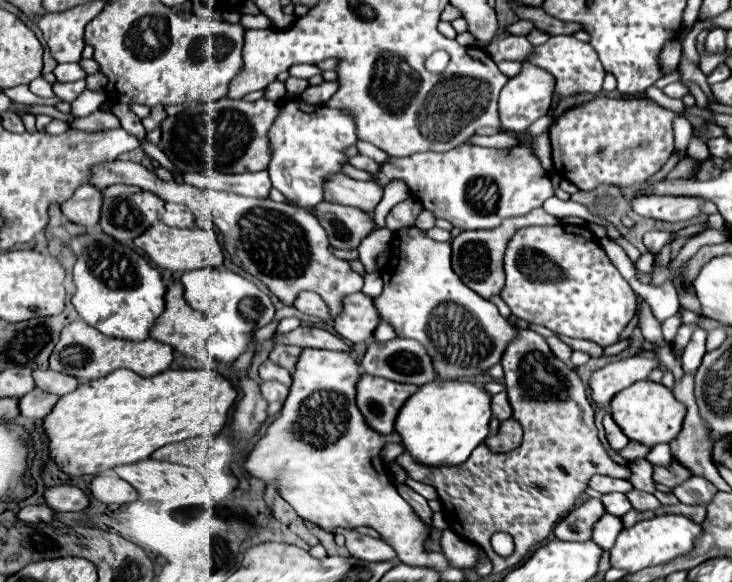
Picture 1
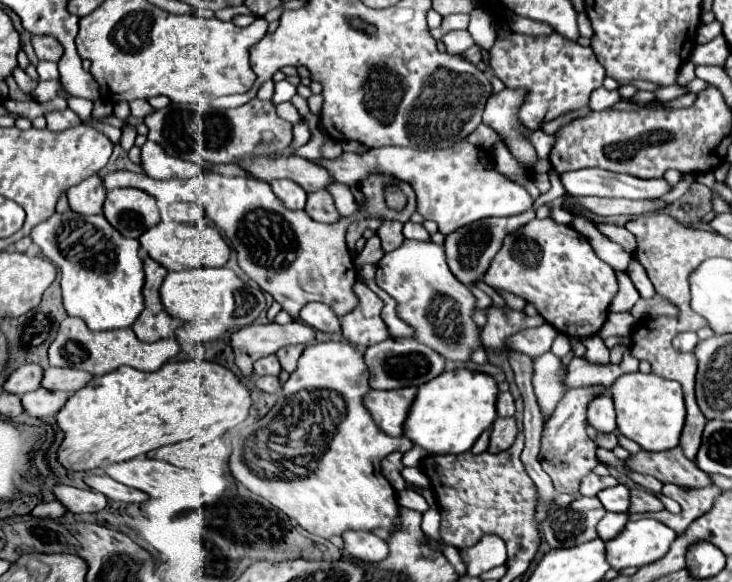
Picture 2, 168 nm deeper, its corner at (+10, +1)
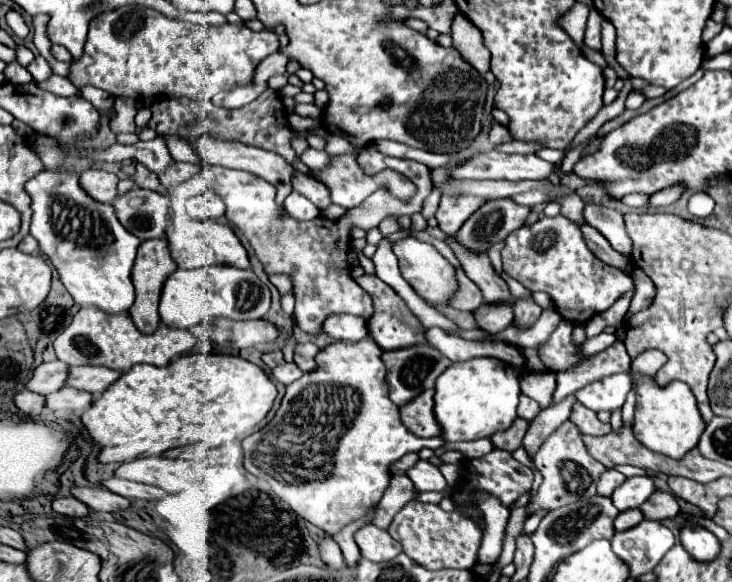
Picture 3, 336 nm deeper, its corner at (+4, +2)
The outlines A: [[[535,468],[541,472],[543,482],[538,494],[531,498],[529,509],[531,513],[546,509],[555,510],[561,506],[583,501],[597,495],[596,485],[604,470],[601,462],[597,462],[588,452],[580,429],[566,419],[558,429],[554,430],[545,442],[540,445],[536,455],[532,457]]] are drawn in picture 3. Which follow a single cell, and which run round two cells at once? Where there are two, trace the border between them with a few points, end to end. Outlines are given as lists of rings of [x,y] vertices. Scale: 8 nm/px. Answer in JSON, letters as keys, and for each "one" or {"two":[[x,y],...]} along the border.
{"A":"one"}

